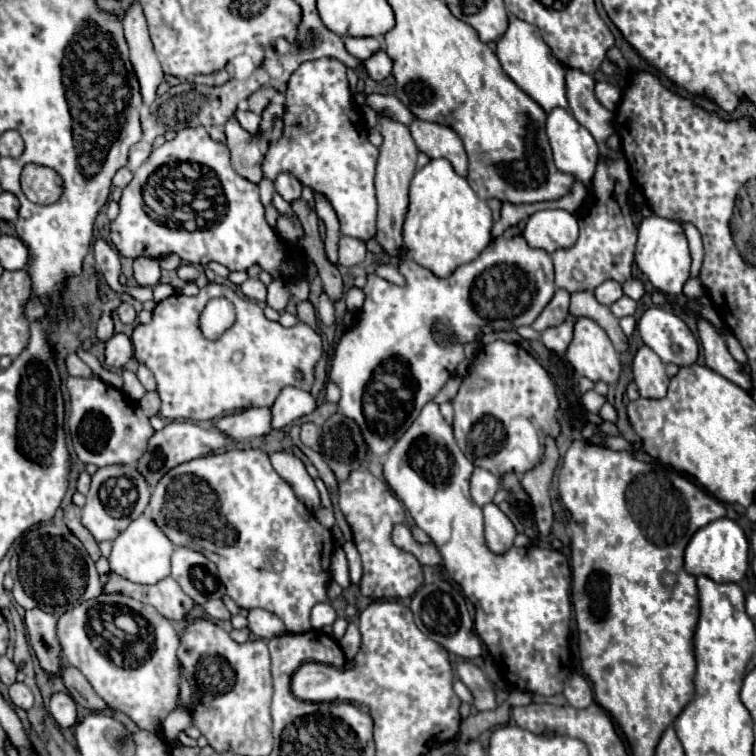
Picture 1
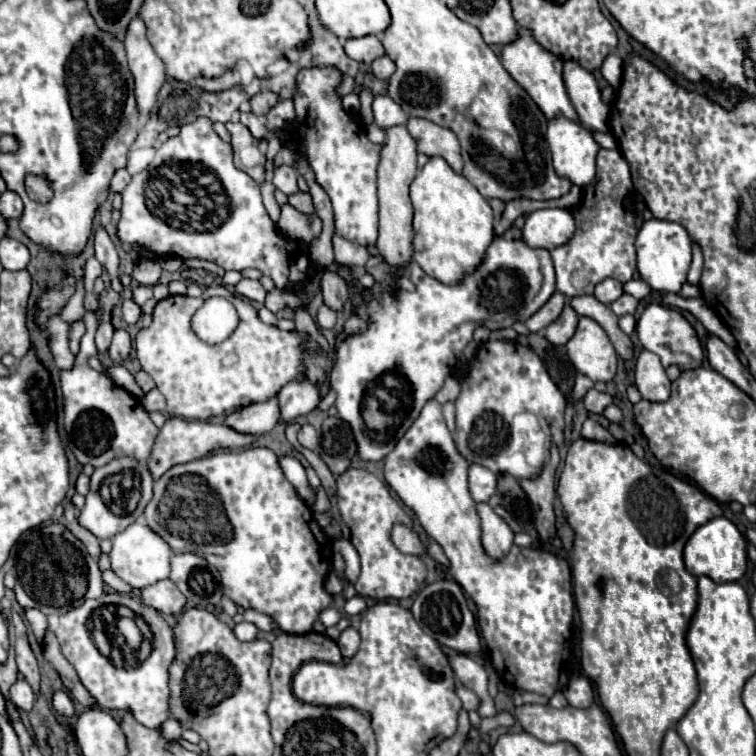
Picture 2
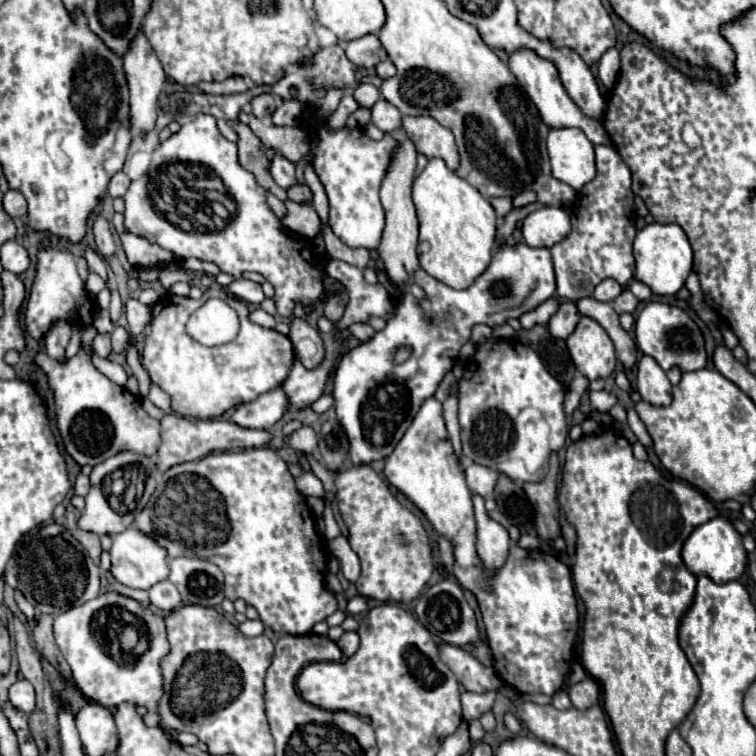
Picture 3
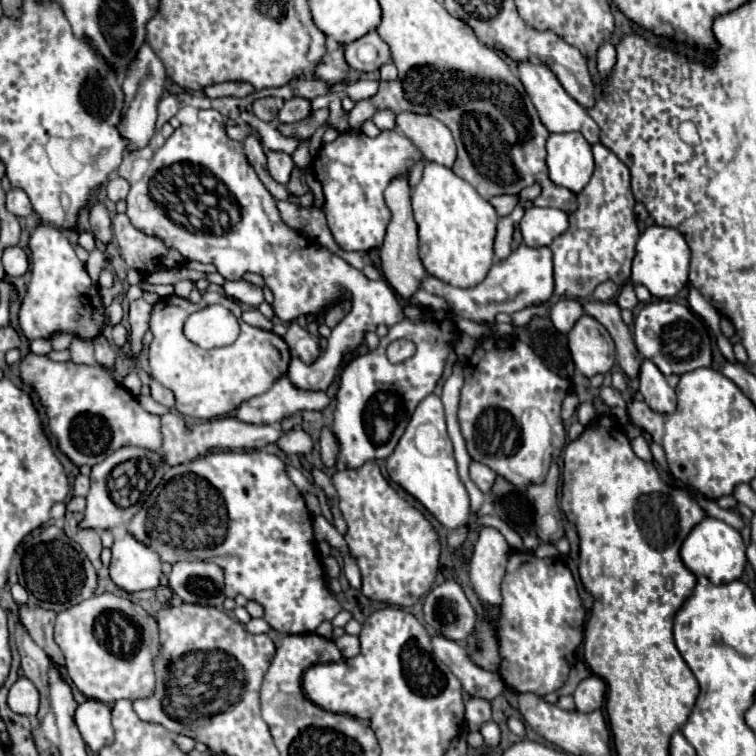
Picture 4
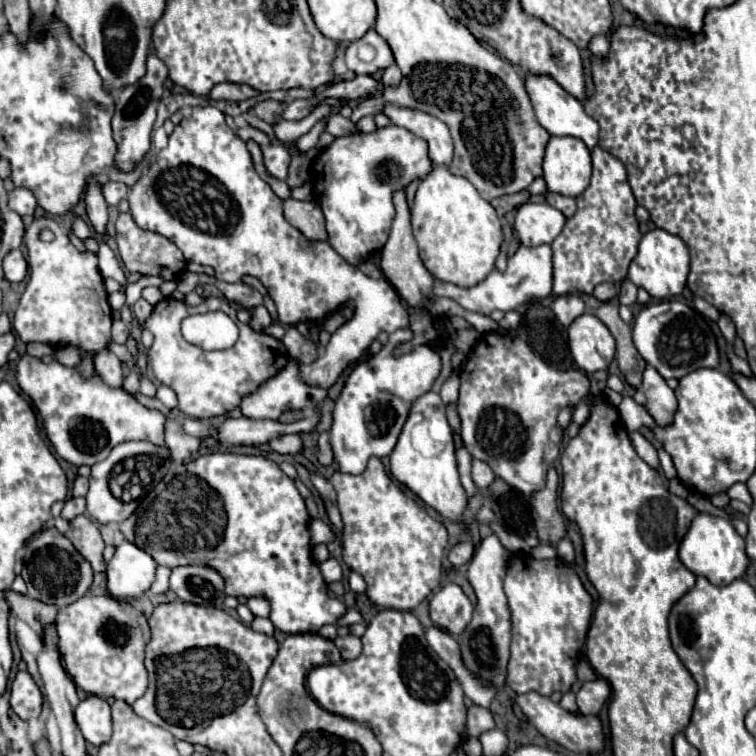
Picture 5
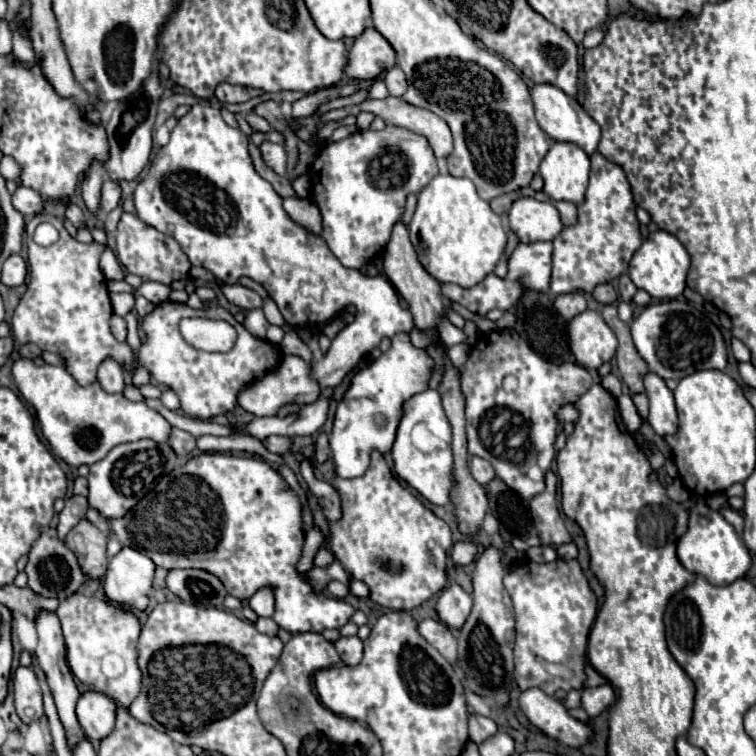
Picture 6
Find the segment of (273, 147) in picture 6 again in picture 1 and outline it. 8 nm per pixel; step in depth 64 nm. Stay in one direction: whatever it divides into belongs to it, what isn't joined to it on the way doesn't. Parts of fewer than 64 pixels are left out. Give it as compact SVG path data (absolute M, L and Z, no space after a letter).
M280 174L280 178L276 178L274 186L276 186L276 192L290 204L294 200L298 200L302 194L302 186L296 178L292 178L292 174Z

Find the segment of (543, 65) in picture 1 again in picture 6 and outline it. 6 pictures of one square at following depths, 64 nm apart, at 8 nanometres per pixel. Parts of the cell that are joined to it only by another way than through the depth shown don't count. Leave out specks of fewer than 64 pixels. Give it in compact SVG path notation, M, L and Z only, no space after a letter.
M534 84L530 88L530 94L532 94L534 110L536 110L536 120L538 120L540 128L552 140L558 140L558 142L574 142L586 154L592 154L598 148L600 126L596 126L596 122L592 122L592 118L584 112L584 108L578 104L576 98L568 96L566 92L562 92L560 88L556 88L552 84Z

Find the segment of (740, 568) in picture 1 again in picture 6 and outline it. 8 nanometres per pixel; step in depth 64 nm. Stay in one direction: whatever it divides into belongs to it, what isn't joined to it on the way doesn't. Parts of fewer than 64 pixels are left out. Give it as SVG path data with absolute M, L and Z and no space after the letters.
M704 502L690 506L690 522L686 534L678 542L678 558L688 572L704 576L714 586L726 586L742 578L752 564L744 540L736 534L736 530L724 520L720 512L708 508Z

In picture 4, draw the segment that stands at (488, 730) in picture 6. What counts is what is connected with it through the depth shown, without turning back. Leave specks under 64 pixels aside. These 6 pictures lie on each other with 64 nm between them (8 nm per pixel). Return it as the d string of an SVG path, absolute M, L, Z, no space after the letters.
M472 696L464 702L464 706L466 706L466 726L468 726L468 730L478 730L482 726L482 722L490 720L490 714L492 714L490 700Z

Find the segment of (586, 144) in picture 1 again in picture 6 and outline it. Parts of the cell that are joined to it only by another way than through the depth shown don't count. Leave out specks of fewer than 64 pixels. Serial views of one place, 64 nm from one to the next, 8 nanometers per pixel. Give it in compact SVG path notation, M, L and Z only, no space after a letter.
M552 142L540 164L544 192L552 200L570 200L580 204L588 188L590 156L572 142Z

